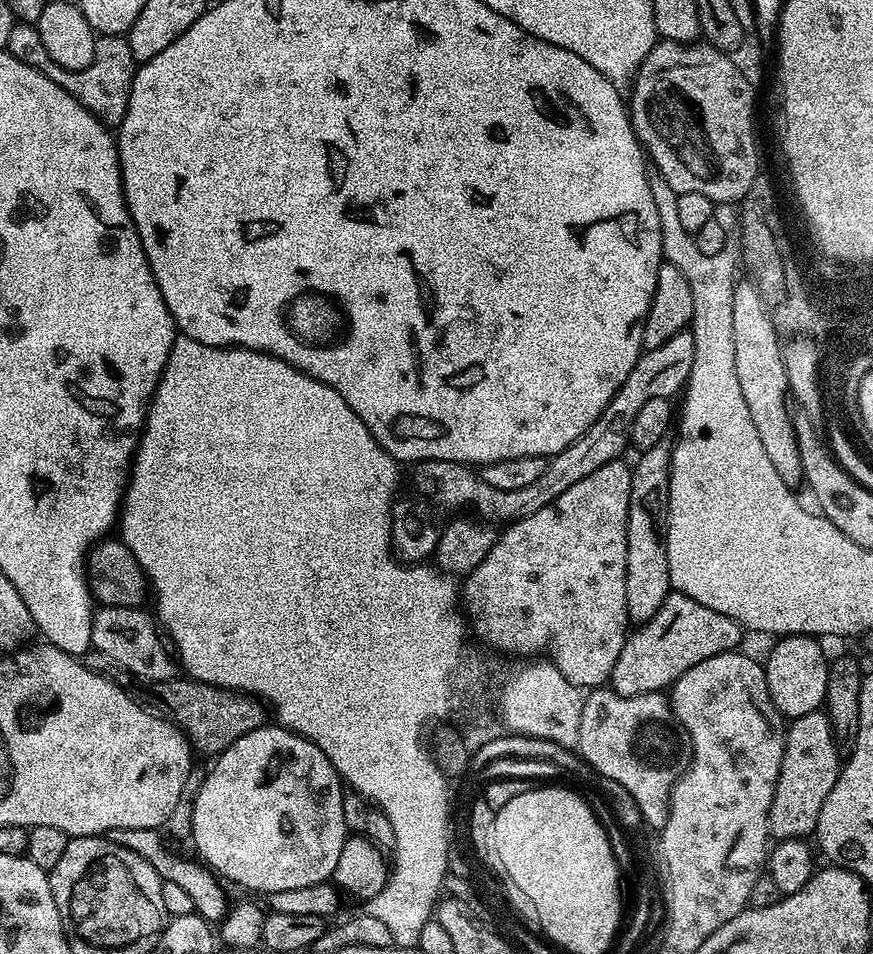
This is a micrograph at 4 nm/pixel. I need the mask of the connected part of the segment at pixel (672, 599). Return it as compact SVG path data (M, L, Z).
M672 590L658 606L658 610L644 624L629 631L628 640L622 646L622 654L618 654L618 662L614 662L610 687L612 691L623 696L637 696L651 692L664 692L671 689L672 684L690 666L698 666L698 662L706 662L706 658L714 658L714 654L734 652L741 647L740 635L742 629L736 621L726 618L726 614L718 614L718 610L710 610L710 606L702 606L702 602L694 602L686 594Z

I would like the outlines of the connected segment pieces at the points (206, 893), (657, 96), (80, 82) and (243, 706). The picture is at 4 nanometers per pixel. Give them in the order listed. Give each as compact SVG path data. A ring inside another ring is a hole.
M154 828L146 830L110 830L106 834L107 840L138 854L142 862L150 862L154 870L164 882L175 882L178 887L194 902L196 915L209 922L220 922L228 914L230 901L228 896L220 889L221 881L211 868L205 866L199 859L187 860L176 852L171 852L160 838L161 833Z
M660 40L650 50L650 54L646 54L642 66L636 71L635 81L630 89L630 95L632 95L632 100L630 96L632 129L635 130L636 137L640 140L651 167L666 180L675 192L678 194L706 194L706 198L710 198L713 205L716 206L732 203L732 205L735 205L743 200L744 195L750 190L754 178L761 175L762 172L760 152L756 149L756 124L752 121L752 115L756 112L756 96L752 92L755 92L754 86L740 73L738 66L734 66L731 55L727 52L720 52L707 42L679 44L673 40Z
M17 22L14 30L10 30L7 49L11 56L18 58L18 62L26 62L26 66L34 66L34 70L46 74L50 82L58 82L58 86L65 88L79 104L86 106L86 110L90 110L94 118L109 126L118 126L122 122L126 106L130 102L132 79L136 76L138 67L138 62L124 36L101 35L96 41L94 62L90 62L86 70L77 72L66 70L52 61L50 54L46 54L46 46L42 46L42 38L36 33L34 24Z
M191 678L183 679L162 681L156 688L156 696L164 703L163 711L183 730L197 753L205 752L209 758L215 758L238 742L238 738L250 734L250 730L265 727L266 708L255 696L216 688L213 684L199 684Z

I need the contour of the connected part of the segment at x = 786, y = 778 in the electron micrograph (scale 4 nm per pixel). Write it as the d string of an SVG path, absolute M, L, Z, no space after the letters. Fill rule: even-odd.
M827 711L802 714L787 725L782 770L768 811L768 826L777 841L808 838L815 833L822 802L826 802L826 794L834 790L842 767L842 755L836 747L838 741Z

